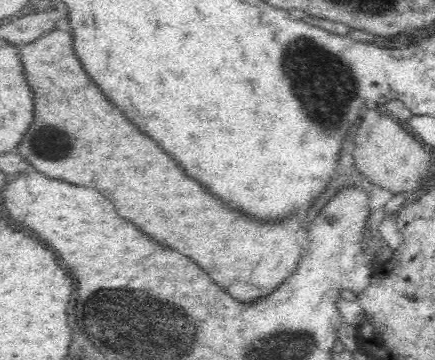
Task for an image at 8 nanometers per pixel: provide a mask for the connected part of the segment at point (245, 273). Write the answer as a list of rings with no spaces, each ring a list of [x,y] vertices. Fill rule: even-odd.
[[[55,28],[53,31],[49,31],[47,35],[41,35],[37,41],[27,43],[27,45],[20,47],[21,61],[23,61],[23,65],[25,65],[25,77],[27,77],[29,85],[31,85],[33,93],[35,93],[35,121],[33,121],[33,127],[27,131],[23,143],[17,147],[17,151],[19,151],[21,157],[29,160],[29,163],[33,167],[37,167],[37,171],[41,171],[42,174],[45,173],[45,175],[51,177],[51,179],[63,179],[63,181],[67,181],[67,183],[75,183],[75,185],[99,189],[113,205],[119,207],[117,213],[119,213],[121,217],[125,217],[125,219],[129,219],[131,223],[135,223],[139,229],[143,229],[149,237],[157,239],[159,243],[171,245],[171,249],[189,255],[197,265],[203,267],[205,273],[209,273],[209,275],[213,277],[213,281],[215,281],[217,285],[221,285],[231,297],[235,297],[235,299],[239,299],[239,301],[243,301],[243,303],[245,303],[245,299],[253,299],[253,297],[259,299],[259,297],[269,295],[275,287],[279,287],[281,283],[287,280],[297,269],[298,261],[301,259],[303,253],[301,247],[299,247],[299,243],[297,243],[297,231],[301,229],[301,221],[299,221],[297,217],[287,217],[287,219],[275,221],[257,221],[257,219],[251,219],[251,217],[247,217],[247,215],[243,215],[243,213],[239,213],[239,211],[233,211],[233,209],[227,207],[221,199],[217,199],[215,195],[211,195],[201,183],[197,183],[197,181],[193,181],[189,175],[185,175],[185,171],[183,171],[183,169],[181,169],[181,167],[179,167],[179,165],[177,165],[151,137],[147,137],[145,133],[141,133],[115,105],[111,105],[111,103],[107,101],[107,97],[101,93],[101,89],[89,79],[89,75],[81,69],[81,61],[77,59],[71,33],[67,33],[67,30],[61,31],[61,29]],[[141,157],[145,157],[145,159],[149,159],[149,161],[155,159],[155,161],[153,161],[153,163],[135,163],[135,161],[127,161],[127,159],[141,159]]]

